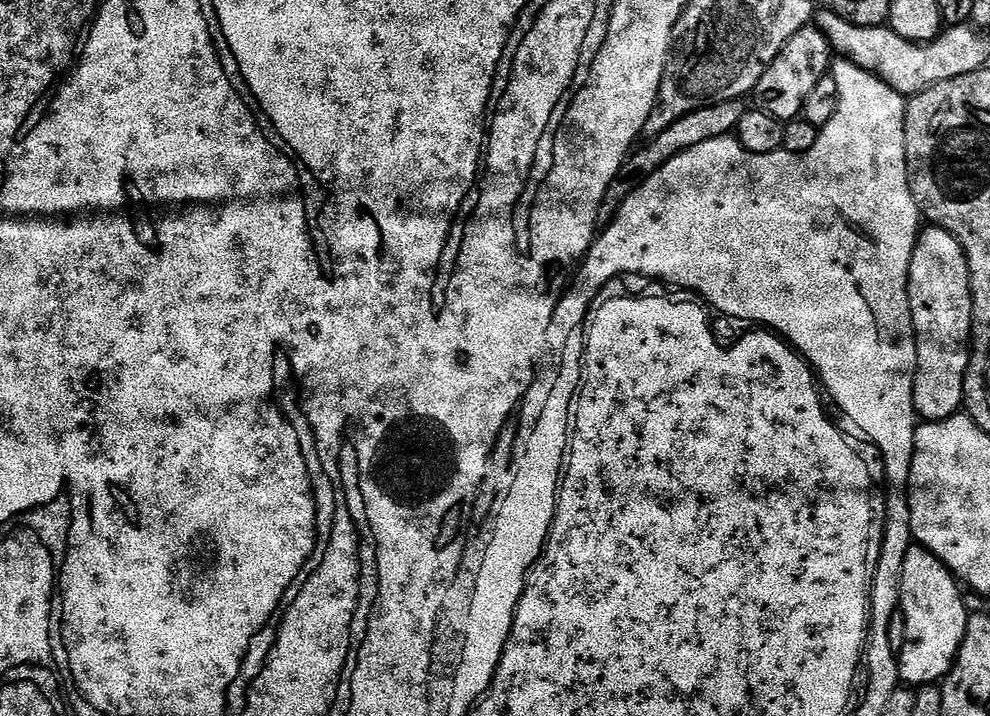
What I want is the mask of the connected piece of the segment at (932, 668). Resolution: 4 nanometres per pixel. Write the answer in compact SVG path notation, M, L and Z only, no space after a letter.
M914 546L906 554L906 562L902 566L902 582L900 583L900 607L898 609L901 614L906 618L906 642L902 646L902 650L898 653L898 659L900 661L900 678L905 685L908 686L921 686L924 684L935 684L943 681L947 677L948 673L953 671L956 667L956 656L959 654L960 649L964 647L964 636L970 630L970 613L966 606L963 605L965 593L962 591L961 585L958 583L952 571L946 567L946 565L939 560L934 554L930 554L930 550L925 548Z

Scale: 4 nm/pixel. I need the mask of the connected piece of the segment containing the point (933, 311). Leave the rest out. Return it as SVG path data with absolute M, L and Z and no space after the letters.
M928 226L916 237L914 254L910 258L908 301L916 331L916 381L912 397L916 415L921 421L945 420L957 415L964 403L964 379L972 342L972 291L968 277L968 263L962 246L945 228Z

